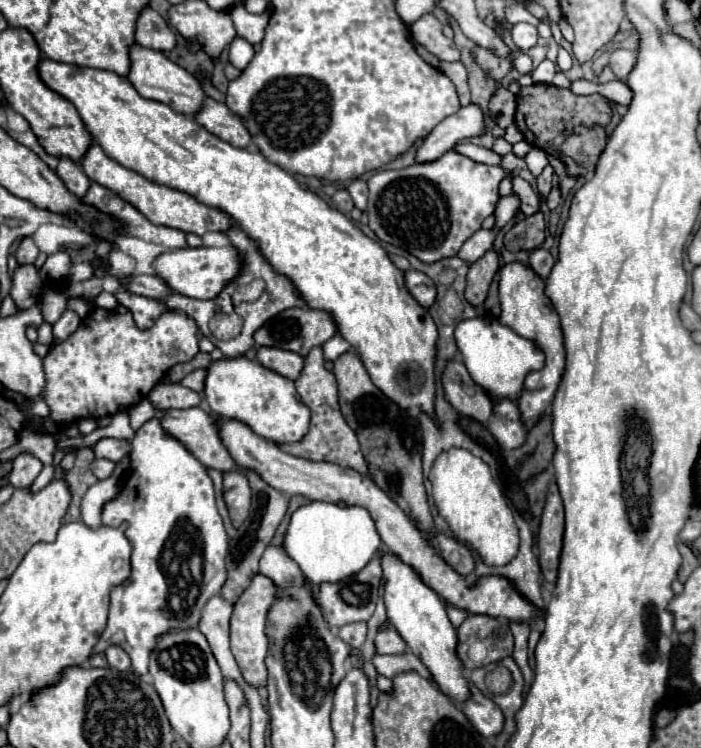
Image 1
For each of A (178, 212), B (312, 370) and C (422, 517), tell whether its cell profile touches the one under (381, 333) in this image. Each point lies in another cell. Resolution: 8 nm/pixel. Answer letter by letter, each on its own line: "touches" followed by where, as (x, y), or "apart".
A: touches (161, 184)
B: apart
C: touches (374, 383)

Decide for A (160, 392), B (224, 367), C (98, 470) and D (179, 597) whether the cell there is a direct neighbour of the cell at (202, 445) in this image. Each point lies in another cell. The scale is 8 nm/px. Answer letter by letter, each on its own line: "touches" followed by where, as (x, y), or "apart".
A: touches (185, 408)
B: touches (209, 411)
C: apart
D: touches (182, 444)

